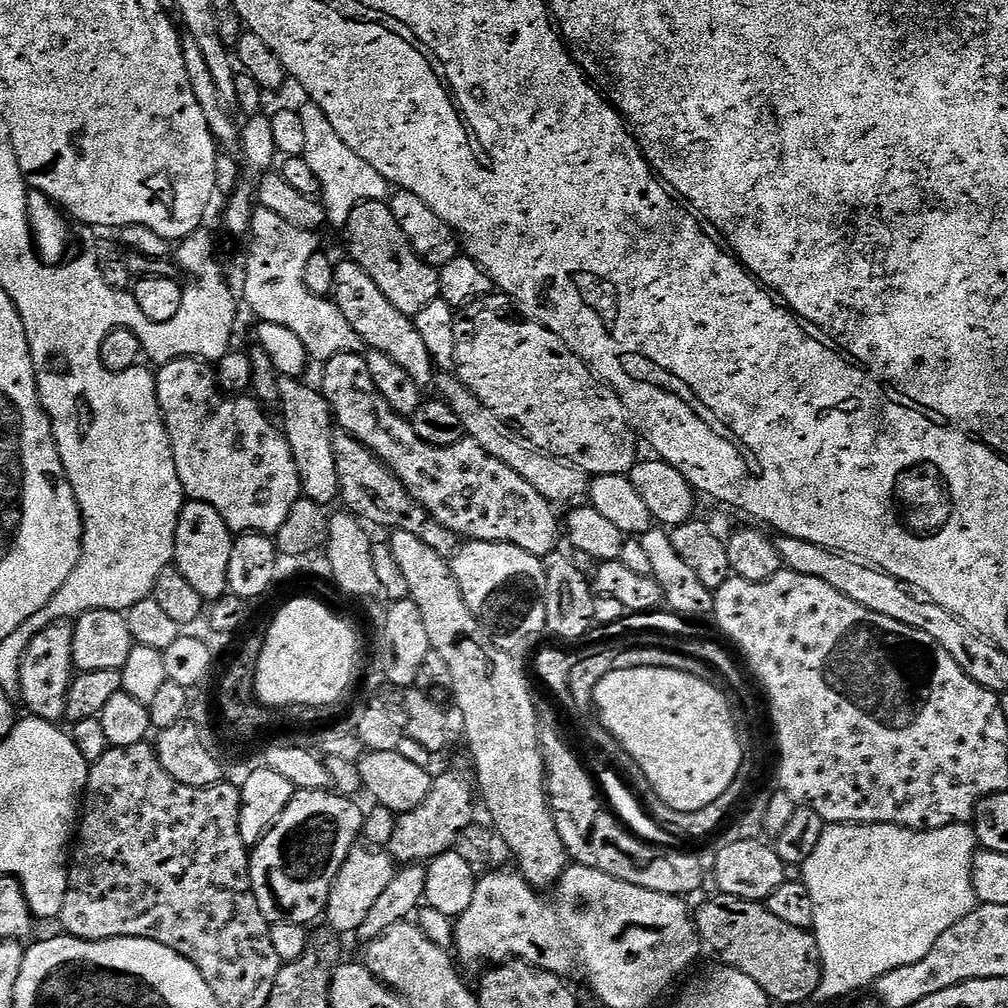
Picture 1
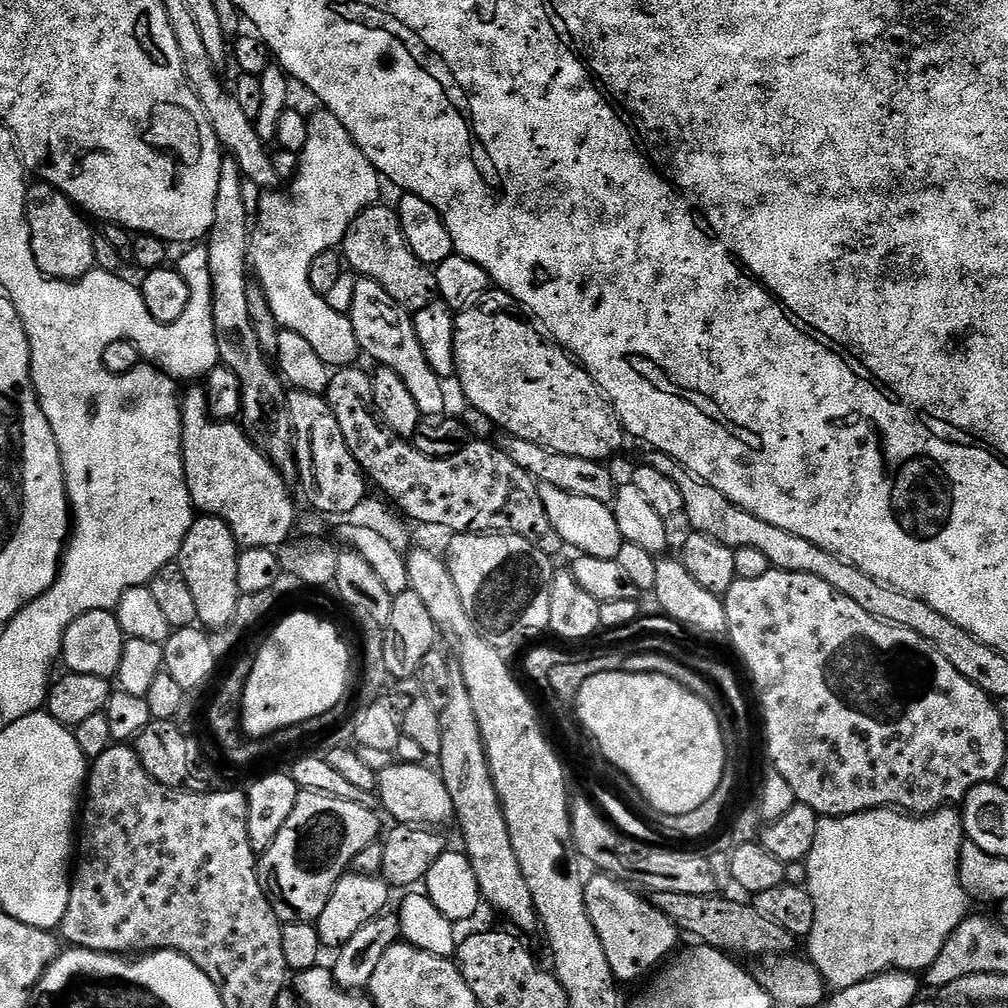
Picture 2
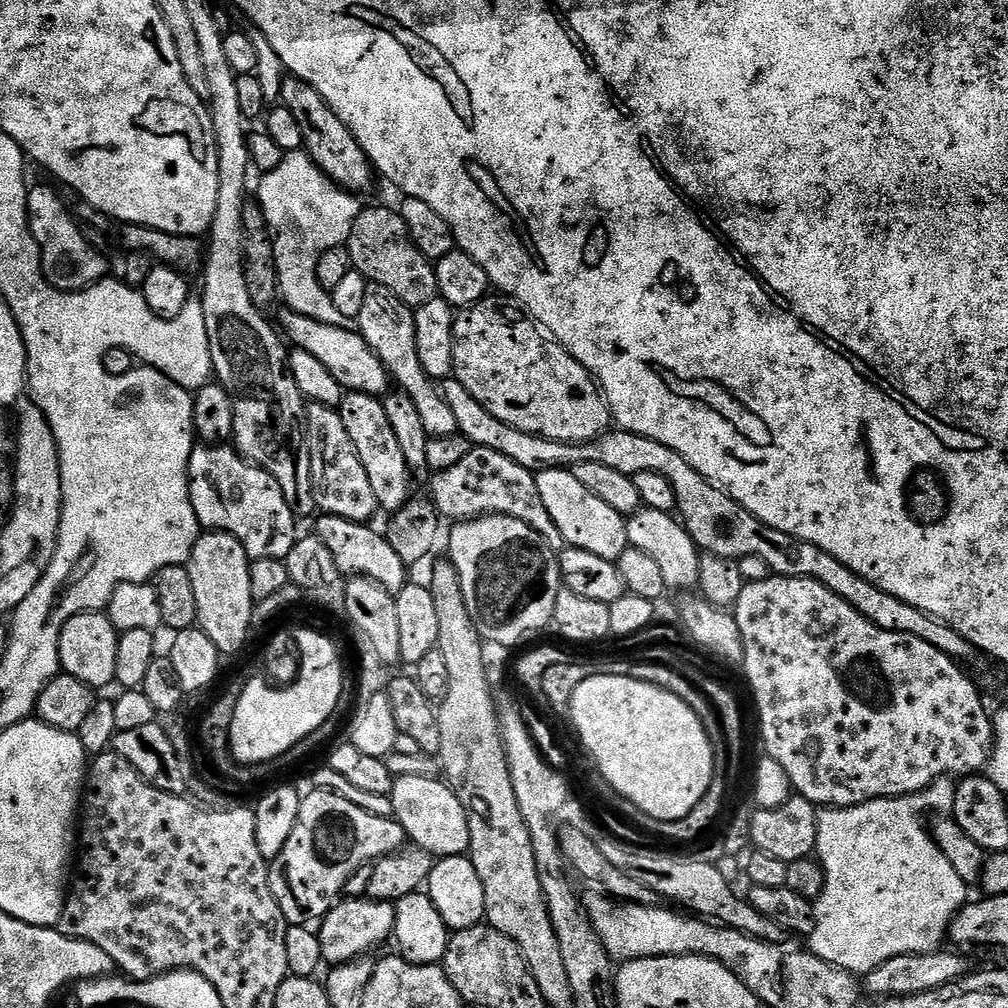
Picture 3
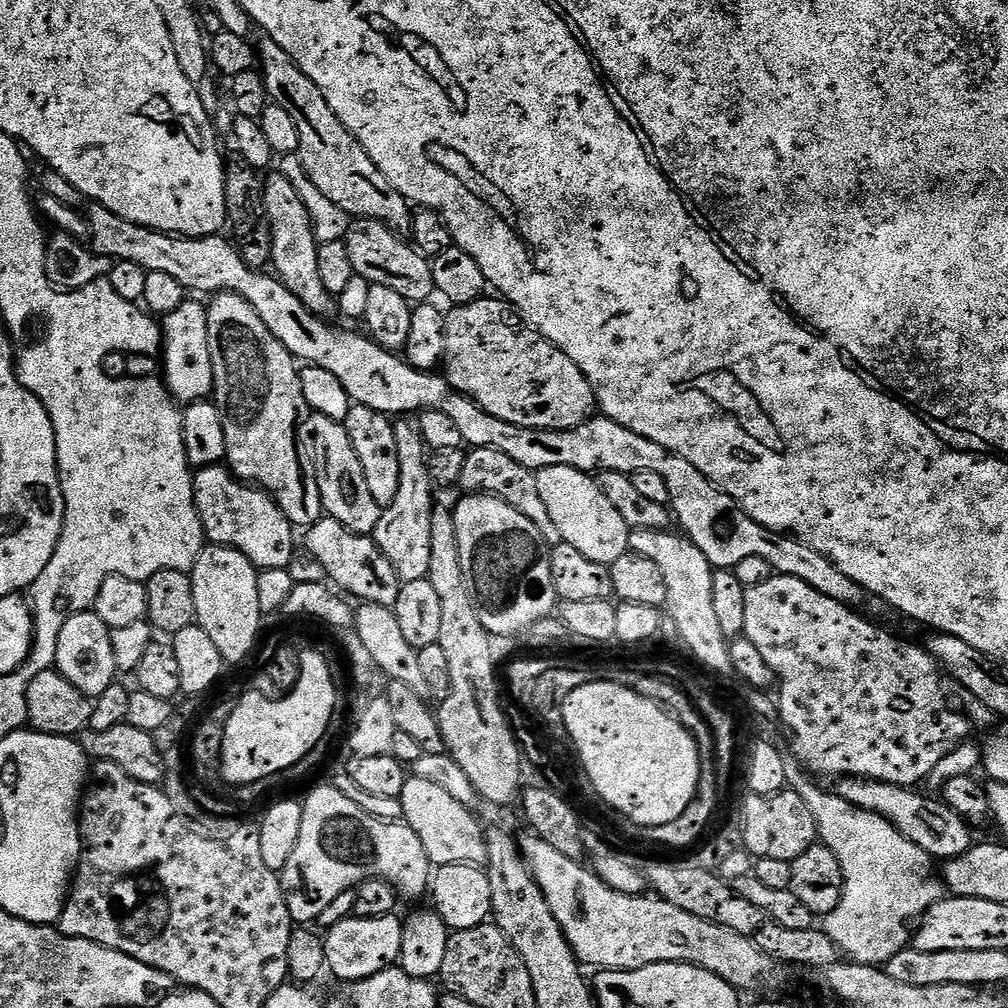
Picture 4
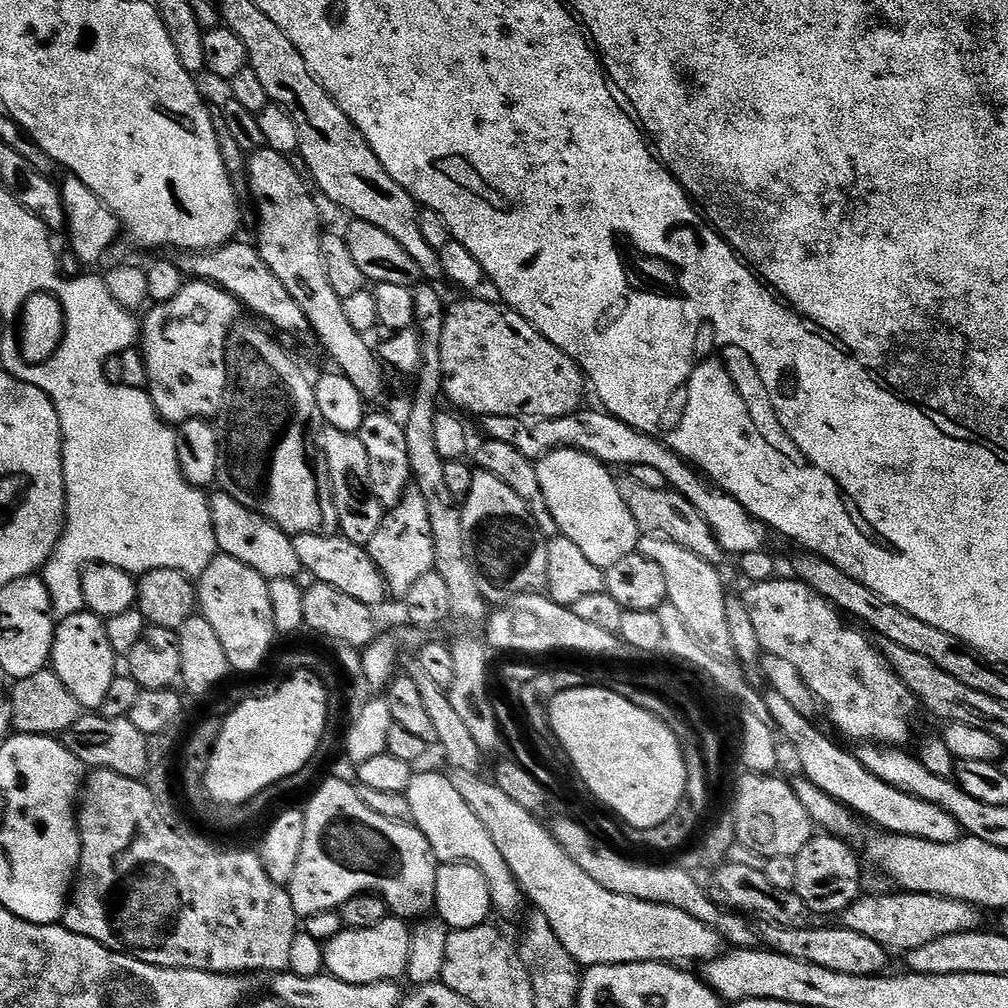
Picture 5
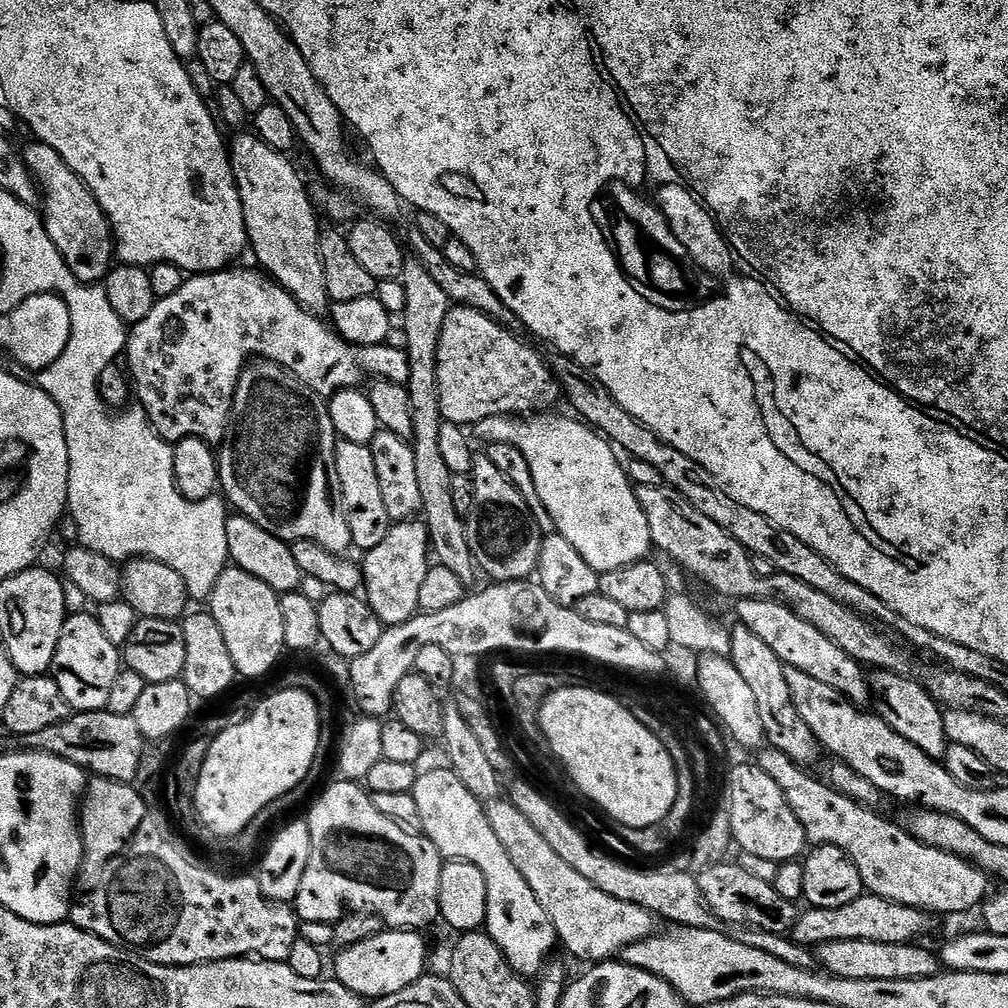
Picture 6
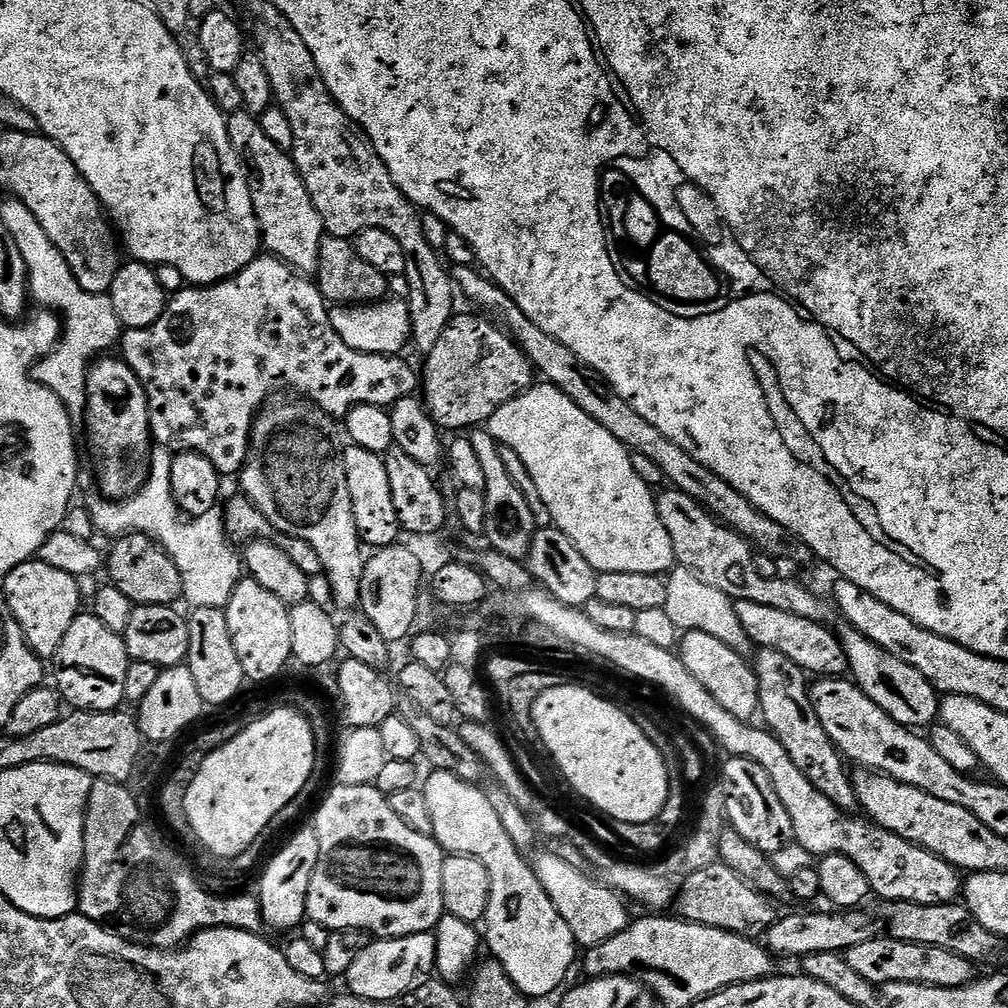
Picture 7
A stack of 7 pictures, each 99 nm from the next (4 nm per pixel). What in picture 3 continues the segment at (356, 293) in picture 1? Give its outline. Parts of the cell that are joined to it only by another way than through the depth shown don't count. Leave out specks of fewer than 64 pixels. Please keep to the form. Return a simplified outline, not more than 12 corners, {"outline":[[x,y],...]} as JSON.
{"outline":[[369,283],[360,337],[426,434],[458,432],[437,381],[418,362],[415,311]]}

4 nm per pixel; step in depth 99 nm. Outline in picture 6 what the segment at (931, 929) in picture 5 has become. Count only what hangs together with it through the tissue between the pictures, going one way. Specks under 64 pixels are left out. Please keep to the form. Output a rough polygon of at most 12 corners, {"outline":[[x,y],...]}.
{"outline":[[865,894],[805,907],[791,939],[911,944],[932,928],[921,908]]}

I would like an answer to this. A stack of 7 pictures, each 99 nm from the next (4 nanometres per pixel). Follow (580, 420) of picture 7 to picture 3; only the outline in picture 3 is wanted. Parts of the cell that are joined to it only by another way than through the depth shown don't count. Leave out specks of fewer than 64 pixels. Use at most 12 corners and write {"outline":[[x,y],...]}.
{"outline":[[567,468],[536,473],[565,545],[618,559],[625,517]]}

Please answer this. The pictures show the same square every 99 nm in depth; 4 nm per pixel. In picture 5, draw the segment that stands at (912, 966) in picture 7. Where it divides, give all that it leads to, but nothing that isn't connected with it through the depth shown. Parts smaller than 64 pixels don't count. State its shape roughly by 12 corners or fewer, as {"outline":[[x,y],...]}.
{"outline":[[765,923],[769,949],[834,974],[887,973],[889,949],[837,928]]}

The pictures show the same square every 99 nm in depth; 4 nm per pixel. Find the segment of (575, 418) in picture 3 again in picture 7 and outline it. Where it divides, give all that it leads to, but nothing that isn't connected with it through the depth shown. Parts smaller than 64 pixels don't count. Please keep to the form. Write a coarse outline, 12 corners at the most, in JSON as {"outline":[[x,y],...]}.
{"outline":[[453,315],[422,368],[441,430],[487,425],[534,383],[483,315]]}

